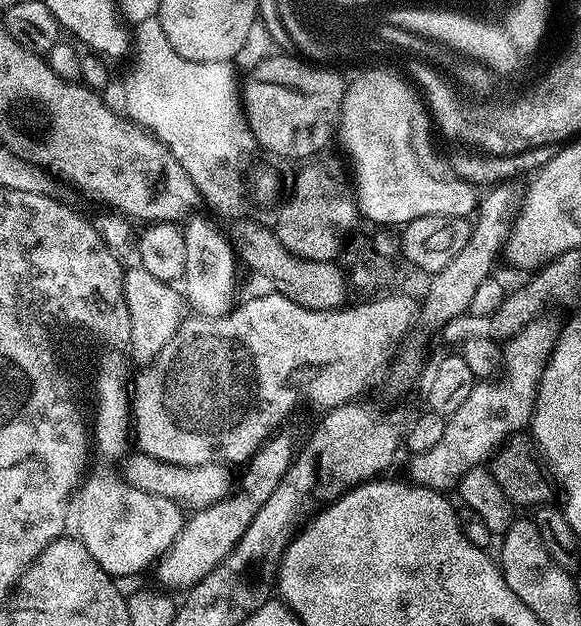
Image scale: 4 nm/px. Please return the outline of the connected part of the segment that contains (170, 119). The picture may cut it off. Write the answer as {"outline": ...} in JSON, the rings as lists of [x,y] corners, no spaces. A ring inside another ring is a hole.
{"outline":[[[159,16],[139,22],[135,29],[135,40],[140,40],[140,66],[128,89],[127,116],[159,136],[174,159],[182,163],[182,171],[190,175],[199,200],[205,201],[217,218],[246,212],[252,197],[267,195],[272,173],[254,165],[251,151],[244,149],[248,141],[250,145],[250,133],[238,100],[238,81],[236,85],[232,78],[233,66],[226,61],[202,63],[182,59],[170,47]]]}

